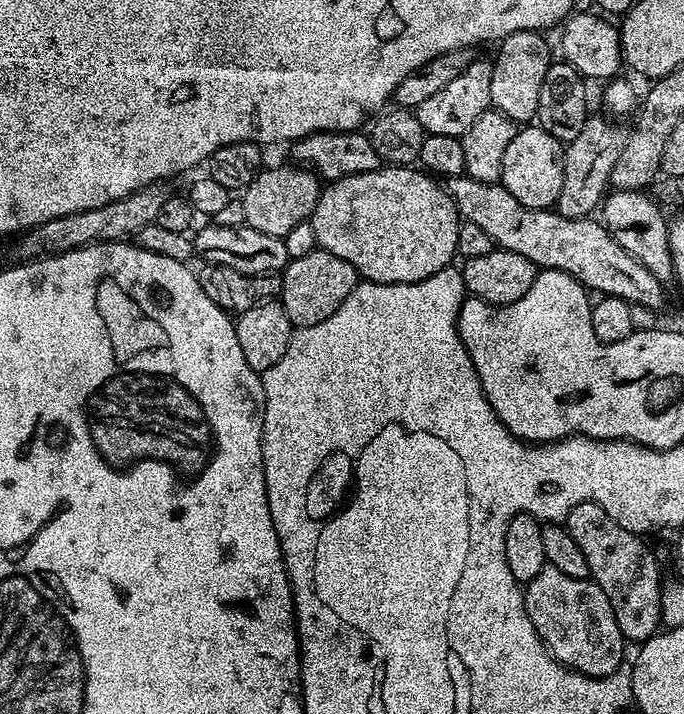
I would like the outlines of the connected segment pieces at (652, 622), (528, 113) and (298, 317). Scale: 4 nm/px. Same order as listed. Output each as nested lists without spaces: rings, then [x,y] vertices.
[[[590,501],[570,510],[566,527],[590,566],[591,579],[596,581],[602,594],[606,594],[614,610],[614,622],[618,622],[618,630],[622,630],[625,641],[643,642],[656,635],[662,624],[660,568],[656,565],[655,554],[640,541],[643,539],[618,526],[602,506]]]
[[[522,30],[499,41],[500,48],[492,60],[492,77],[490,78],[490,98],[492,108],[506,114],[506,118],[524,126],[536,120],[538,98],[542,94],[542,78],[546,78],[546,70],[554,63],[554,52],[548,49],[545,37],[539,32]]]
[[[317,250],[306,254],[306,258],[289,260],[280,276],[278,299],[283,304],[293,329],[318,326],[322,318],[330,318],[330,314],[334,314],[334,310],[346,302],[350,290],[354,290],[357,283],[358,277],[350,262],[342,262],[342,258],[334,258],[334,254]]]

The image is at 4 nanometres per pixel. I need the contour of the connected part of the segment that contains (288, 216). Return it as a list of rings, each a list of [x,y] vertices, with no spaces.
[[[299,166],[291,167],[265,167],[256,175],[254,182],[250,182],[250,186],[243,189],[244,224],[247,227],[253,228],[254,230],[262,230],[262,234],[270,234],[271,236],[283,238],[286,234],[290,234],[290,230],[294,230],[294,226],[305,223],[311,217],[314,206],[318,206],[318,198],[322,191],[321,181],[315,172],[310,172],[307,168],[301,168]]]

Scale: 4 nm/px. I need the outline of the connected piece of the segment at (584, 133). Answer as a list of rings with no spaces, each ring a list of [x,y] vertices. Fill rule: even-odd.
[[[589,115],[586,126],[578,133],[578,138],[563,145],[564,169],[562,170],[562,190],[558,194],[554,208],[561,216],[582,220],[593,215],[601,207],[612,182],[614,162],[622,155],[626,139],[625,129],[613,122],[607,115]]]

